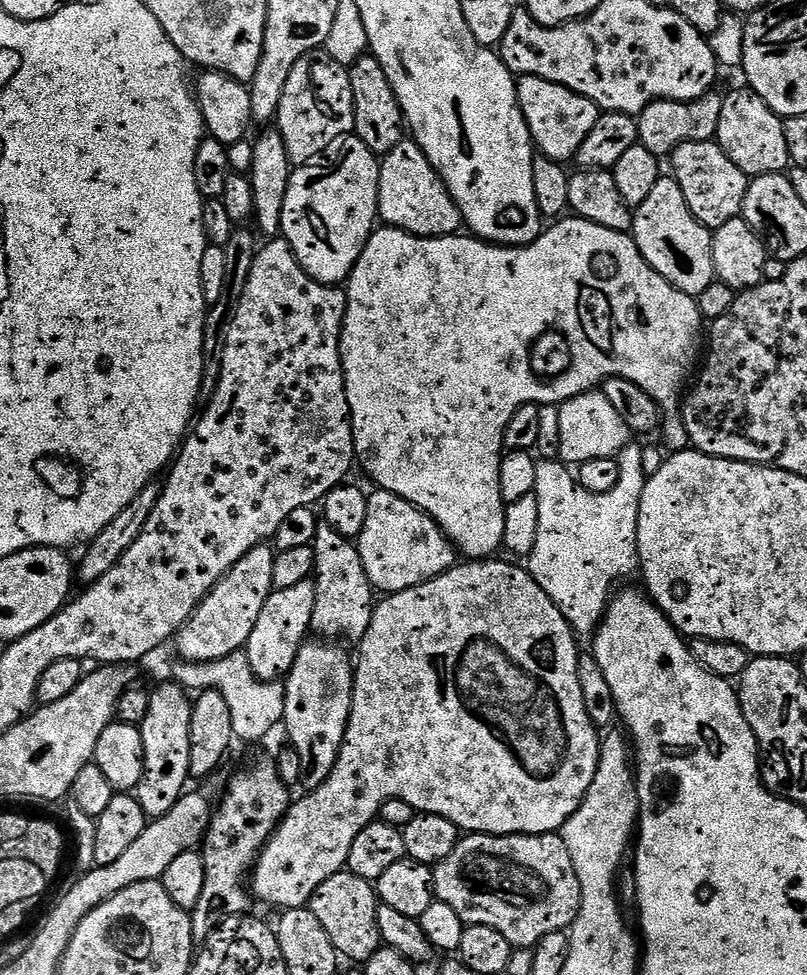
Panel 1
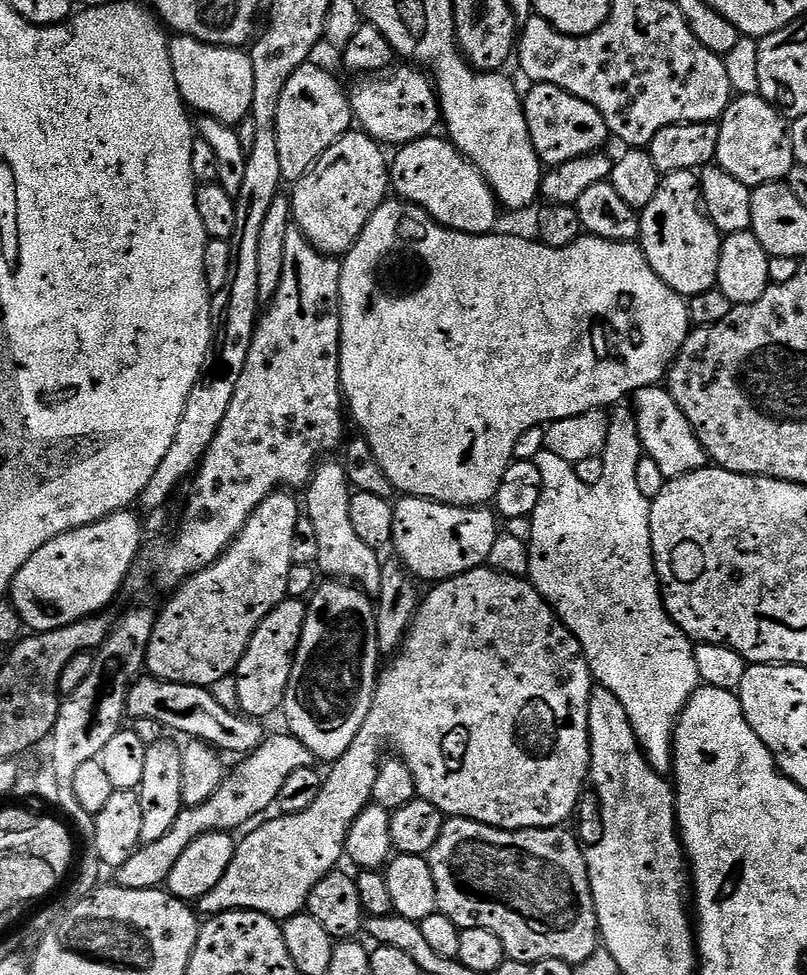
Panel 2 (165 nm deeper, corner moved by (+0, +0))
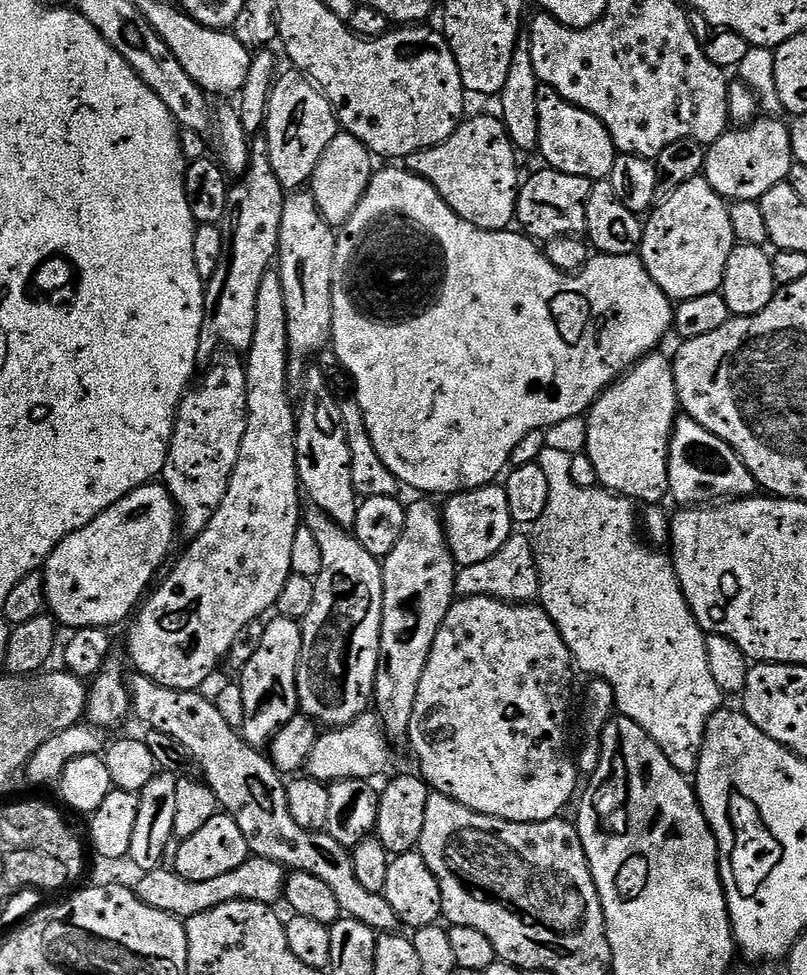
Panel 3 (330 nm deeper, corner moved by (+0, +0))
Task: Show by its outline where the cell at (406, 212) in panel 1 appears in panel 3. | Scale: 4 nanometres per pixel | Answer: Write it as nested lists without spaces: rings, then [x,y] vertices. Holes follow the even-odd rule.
[[[471,116],[459,124],[446,142],[405,156],[402,164],[430,182],[458,218],[487,232],[502,232],[511,229],[516,220],[516,194],[522,183],[522,175],[516,169],[518,152],[500,118]]]

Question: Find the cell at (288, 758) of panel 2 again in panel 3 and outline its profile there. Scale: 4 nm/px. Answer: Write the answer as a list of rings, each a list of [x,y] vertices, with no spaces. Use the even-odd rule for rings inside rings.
[[[366,711],[354,718],[352,724],[343,724],[341,728],[333,728],[325,733],[325,736],[323,733],[317,739],[314,750],[310,750],[306,772],[313,780],[320,780],[326,786],[335,780],[375,781],[375,776],[382,775],[392,760],[393,749],[375,711]]]

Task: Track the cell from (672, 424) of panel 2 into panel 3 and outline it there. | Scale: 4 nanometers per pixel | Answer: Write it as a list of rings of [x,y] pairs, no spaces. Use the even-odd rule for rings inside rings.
[[[680,414],[677,415],[676,424],[672,427],[672,441],[668,451],[668,491],[671,499],[676,499],[680,506],[708,506],[725,498],[757,495],[758,485],[754,474],[750,474],[742,458],[738,458],[738,454],[729,444],[722,442],[718,434],[710,434],[710,430],[698,426],[698,422]]]

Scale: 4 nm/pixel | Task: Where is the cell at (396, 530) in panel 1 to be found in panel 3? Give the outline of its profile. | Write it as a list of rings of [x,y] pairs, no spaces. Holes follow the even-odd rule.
[[[493,482],[469,492],[457,492],[455,496],[447,497],[445,504],[448,505],[443,505],[442,508],[444,537],[460,568],[485,562],[498,554],[498,550],[502,549],[503,544],[514,533],[510,502],[506,502],[506,490],[499,483]]]

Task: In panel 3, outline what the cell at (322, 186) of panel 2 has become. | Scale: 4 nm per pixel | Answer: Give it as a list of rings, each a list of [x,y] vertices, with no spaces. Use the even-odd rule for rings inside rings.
[[[337,131],[330,146],[326,146],[310,181],[314,202],[318,204],[318,210],[322,210],[322,218],[326,218],[328,224],[344,224],[350,218],[350,214],[358,210],[358,202],[362,202],[362,194],[366,194],[374,175],[372,163],[374,157],[367,146],[358,142],[358,138],[354,138],[348,132]]]

